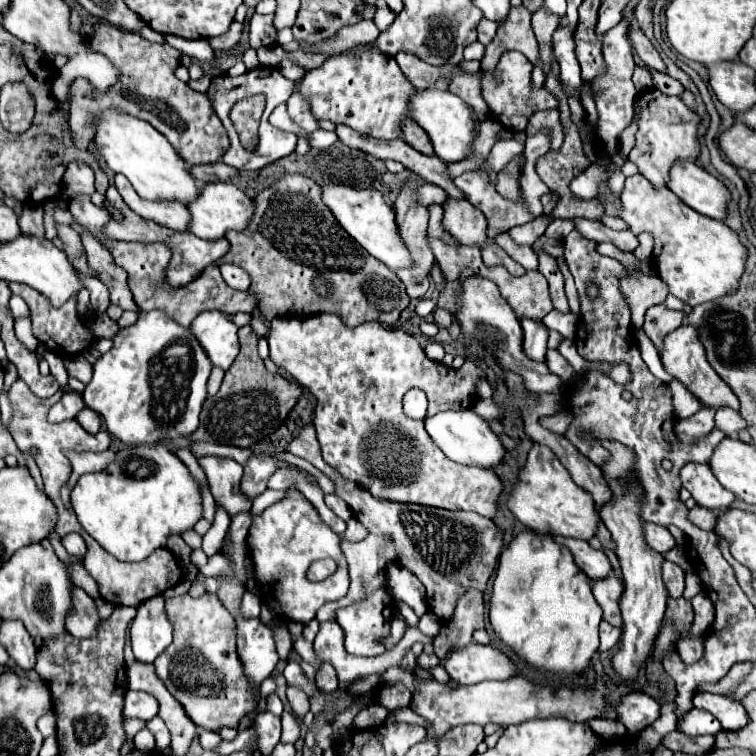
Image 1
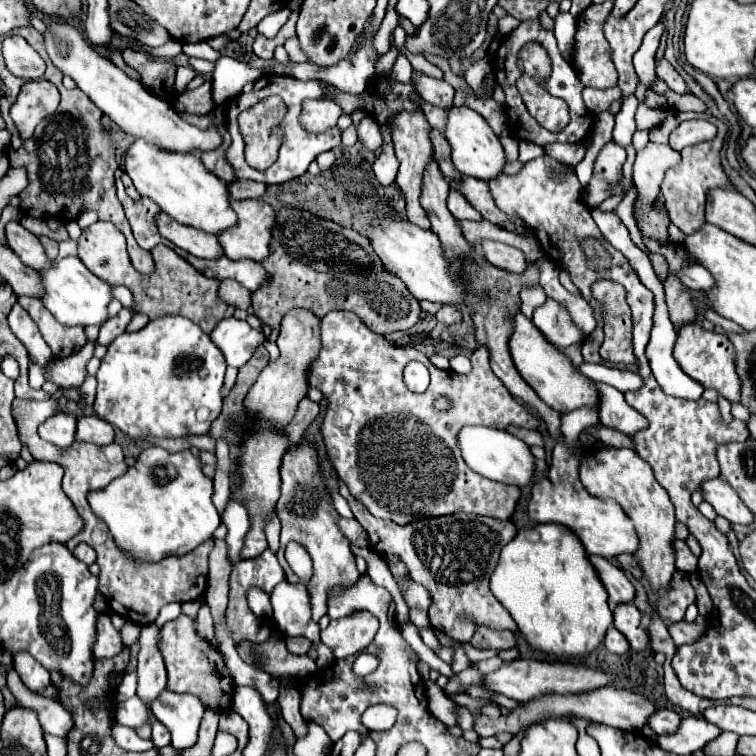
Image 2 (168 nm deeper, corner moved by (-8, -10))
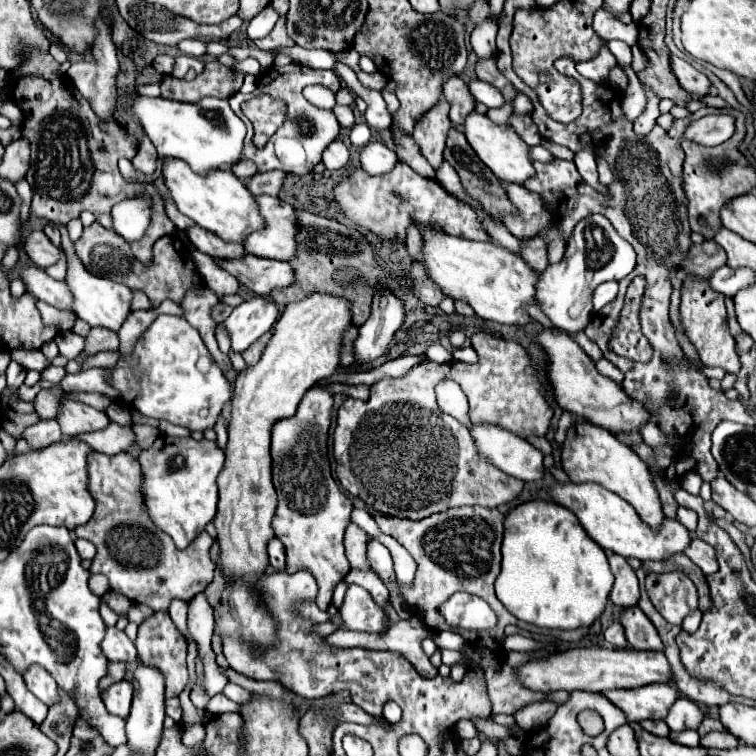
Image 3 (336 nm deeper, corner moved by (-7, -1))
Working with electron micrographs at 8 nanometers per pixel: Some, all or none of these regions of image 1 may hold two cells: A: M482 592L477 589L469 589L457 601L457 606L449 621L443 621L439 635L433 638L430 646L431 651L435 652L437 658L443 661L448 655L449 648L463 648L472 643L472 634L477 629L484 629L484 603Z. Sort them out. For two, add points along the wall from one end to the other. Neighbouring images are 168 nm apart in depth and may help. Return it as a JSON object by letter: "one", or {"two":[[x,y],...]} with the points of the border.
{"A":"one"}

